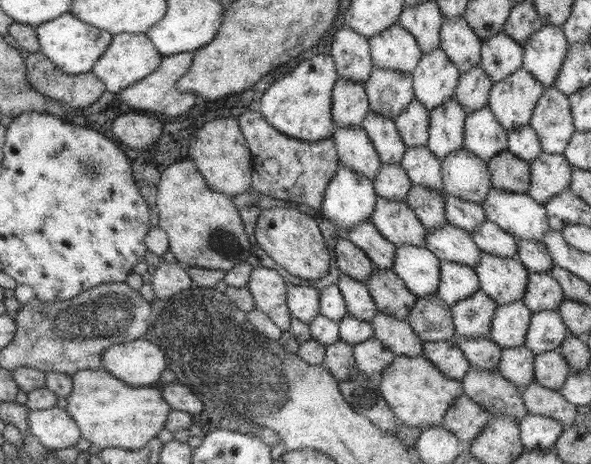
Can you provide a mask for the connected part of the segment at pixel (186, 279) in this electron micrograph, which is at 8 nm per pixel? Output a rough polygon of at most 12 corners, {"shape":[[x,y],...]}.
{"shape":[[160,263],[152,275],[156,299],[193,283],[186,266]]}

